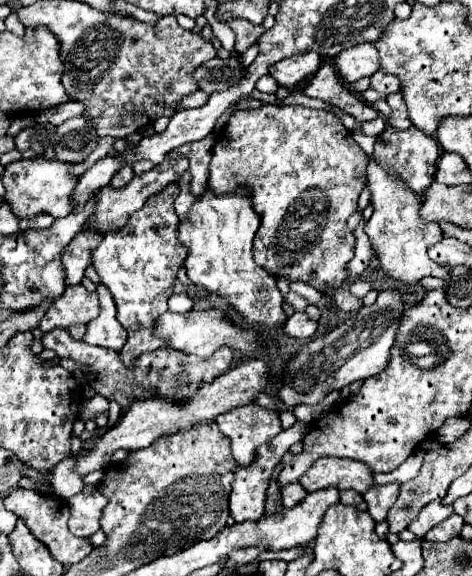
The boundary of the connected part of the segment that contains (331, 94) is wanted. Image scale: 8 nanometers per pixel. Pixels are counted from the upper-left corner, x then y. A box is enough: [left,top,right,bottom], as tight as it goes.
[303,62,379,122]

